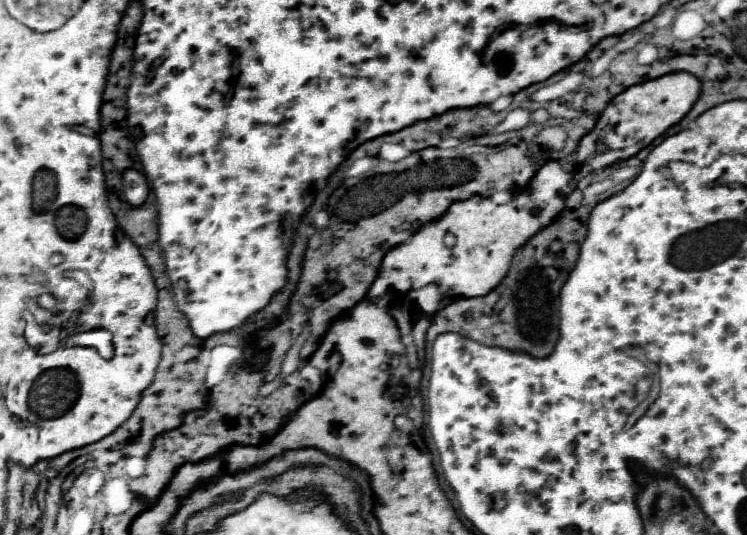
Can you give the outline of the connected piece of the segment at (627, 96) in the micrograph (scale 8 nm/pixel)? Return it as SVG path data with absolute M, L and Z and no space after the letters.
M682 71L632 85L630 89L622 91L608 103L608 107L600 113L596 127L580 139L576 149L576 159L588 159L600 135L604 135L604 141L608 145L606 165L612 165L620 159L628 159L636 155L640 149L648 147L656 137L666 133L666 129L678 123L690 111L698 95L700 95L700 81L694 75L682 73Z

